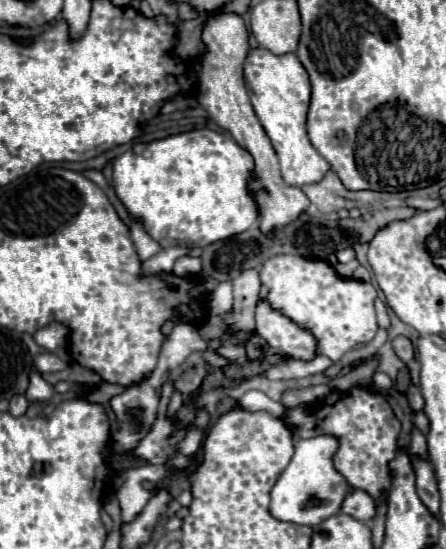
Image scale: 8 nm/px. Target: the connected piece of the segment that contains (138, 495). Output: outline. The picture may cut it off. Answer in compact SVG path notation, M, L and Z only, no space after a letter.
M141 465L135 469L129 469L125 475L125 483L117 491L117 499L123 507L123 521L135 519L148 503L151 493L145 491L141 481L143 479L161 479L163 477L163 465Z

